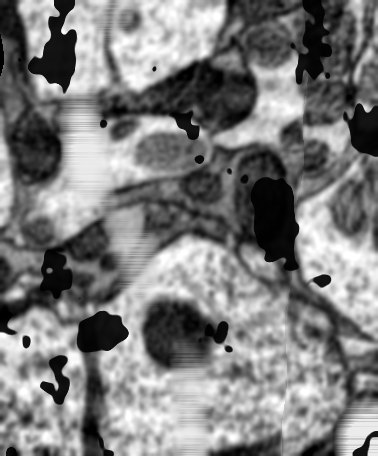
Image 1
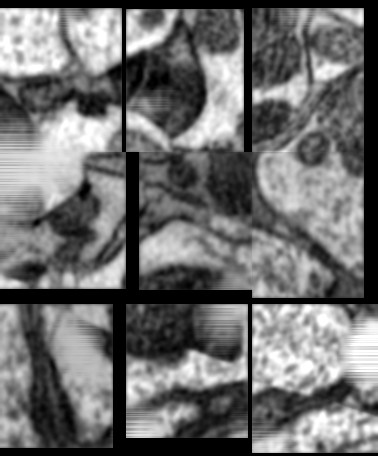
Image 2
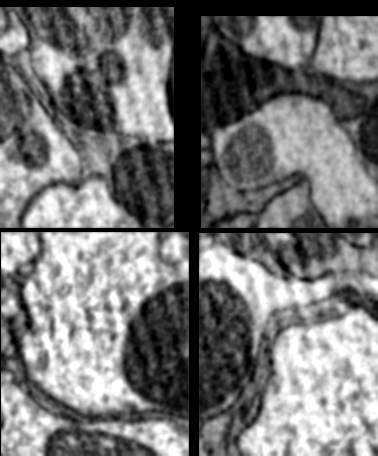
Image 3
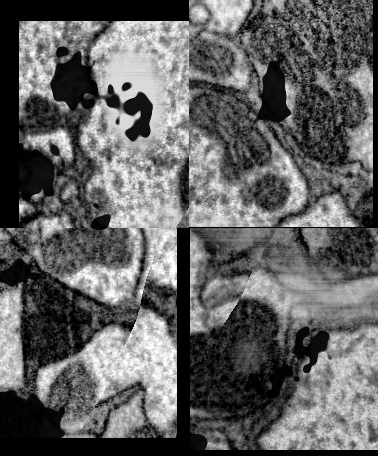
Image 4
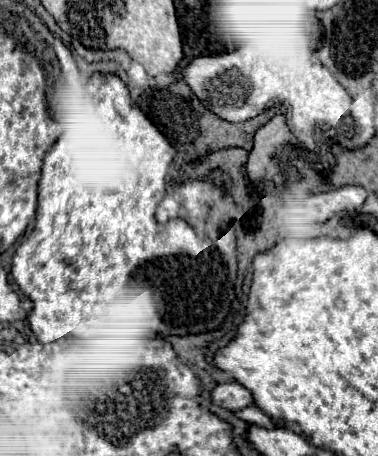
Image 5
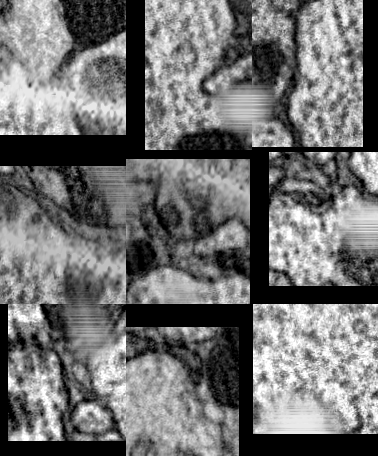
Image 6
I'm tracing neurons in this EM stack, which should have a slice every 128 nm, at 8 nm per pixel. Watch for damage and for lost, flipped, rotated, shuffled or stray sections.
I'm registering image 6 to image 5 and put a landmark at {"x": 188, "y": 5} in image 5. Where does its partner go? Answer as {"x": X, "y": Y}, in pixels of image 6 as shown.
{"x": 74, "y": 7}

